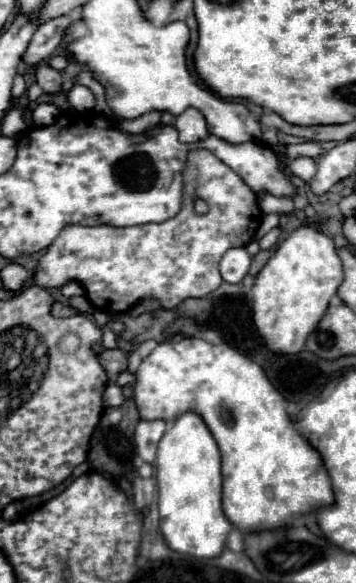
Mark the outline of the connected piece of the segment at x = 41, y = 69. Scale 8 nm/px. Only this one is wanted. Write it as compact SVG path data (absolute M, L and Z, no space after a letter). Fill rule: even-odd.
M45 63L37 67L37 83L43 89L43 93L47 93L47 95L57 95L57 93L63 91L61 73L51 69L51 67L47 67Z

